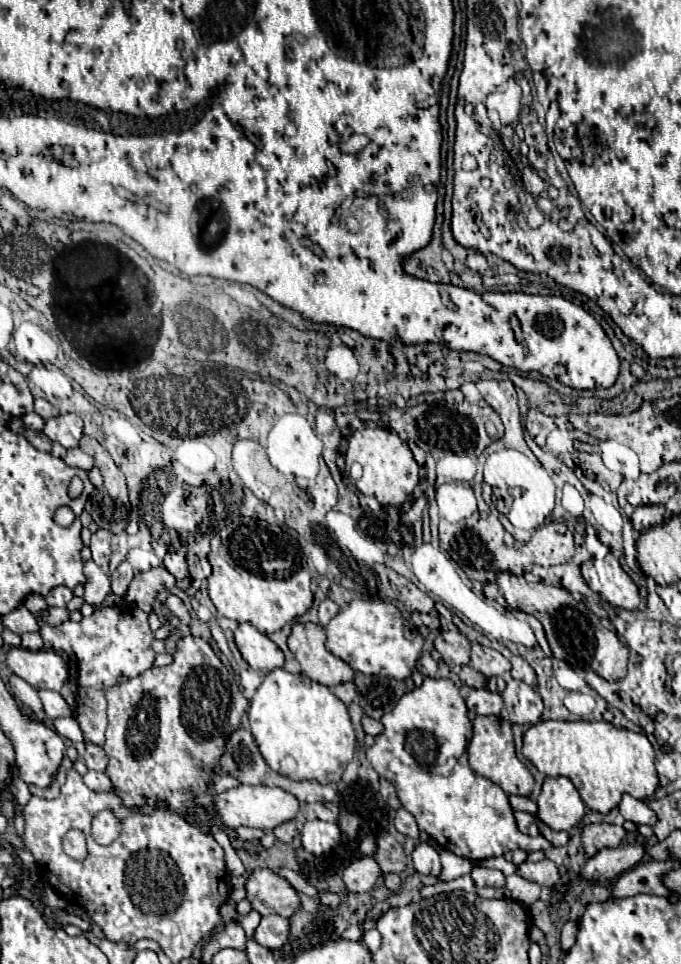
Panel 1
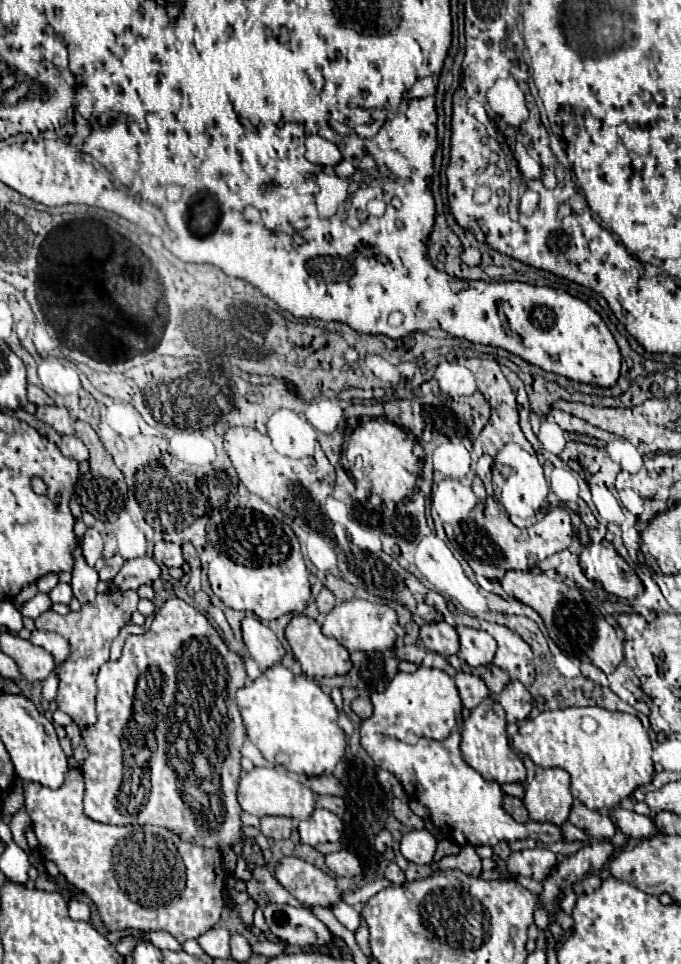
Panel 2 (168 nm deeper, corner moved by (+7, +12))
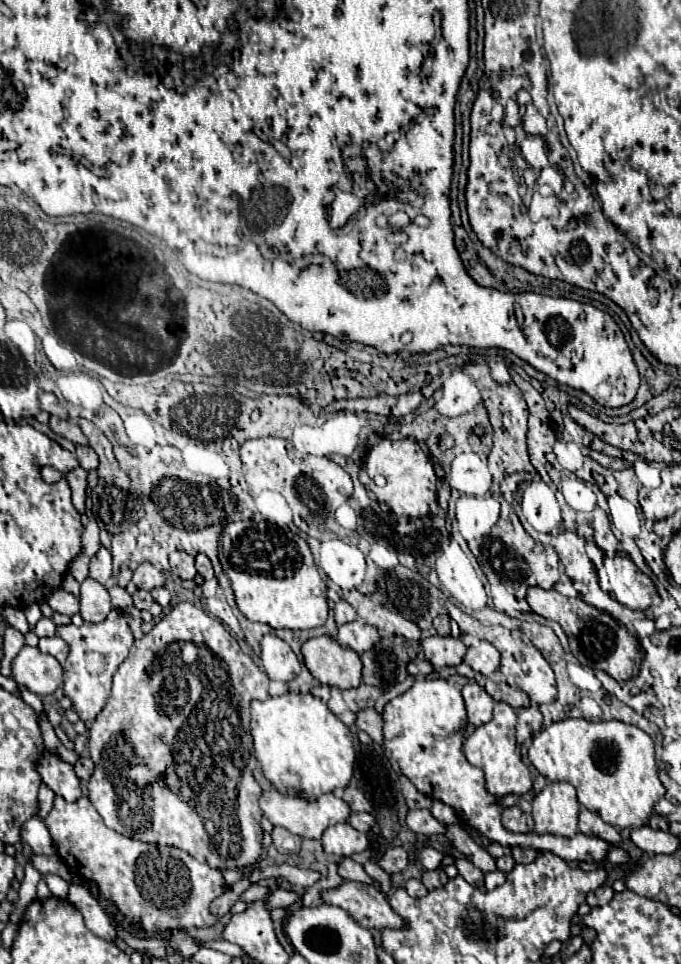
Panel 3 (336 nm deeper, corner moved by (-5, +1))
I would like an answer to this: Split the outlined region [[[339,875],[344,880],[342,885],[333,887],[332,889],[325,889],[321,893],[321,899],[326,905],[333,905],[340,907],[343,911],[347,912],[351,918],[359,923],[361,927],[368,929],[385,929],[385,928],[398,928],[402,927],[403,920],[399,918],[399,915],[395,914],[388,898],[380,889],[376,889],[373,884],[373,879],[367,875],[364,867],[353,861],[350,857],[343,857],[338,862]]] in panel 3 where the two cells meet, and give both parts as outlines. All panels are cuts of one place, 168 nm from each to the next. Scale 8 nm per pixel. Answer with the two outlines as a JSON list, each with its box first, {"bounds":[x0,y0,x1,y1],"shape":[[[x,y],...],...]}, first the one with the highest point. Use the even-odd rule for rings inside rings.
[{"bounds":[338,857,373,884],"shape":[[[350,857],[340,858],[338,867],[339,875],[344,881],[373,884],[373,879],[367,875],[364,867],[356,861],[353,861],[353,859]]]},{"bounds":[321,881,403,930],"shape":[[[344,881],[338,887],[325,889],[321,899],[326,905],[343,909],[367,930],[398,928],[403,925],[403,920],[394,913],[386,895],[372,884]]]}]

